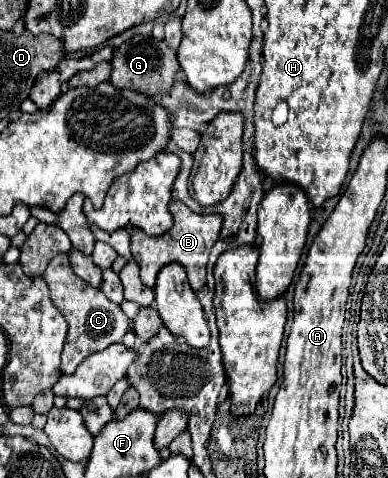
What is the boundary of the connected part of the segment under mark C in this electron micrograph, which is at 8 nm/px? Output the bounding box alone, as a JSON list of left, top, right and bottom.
[42,252,130,374]

